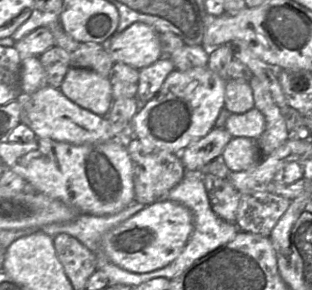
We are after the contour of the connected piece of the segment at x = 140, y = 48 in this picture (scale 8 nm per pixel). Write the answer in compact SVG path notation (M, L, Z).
M135 22L123 32L113 35L106 48L114 63L124 63L137 70L163 57L159 33L142 22Z

